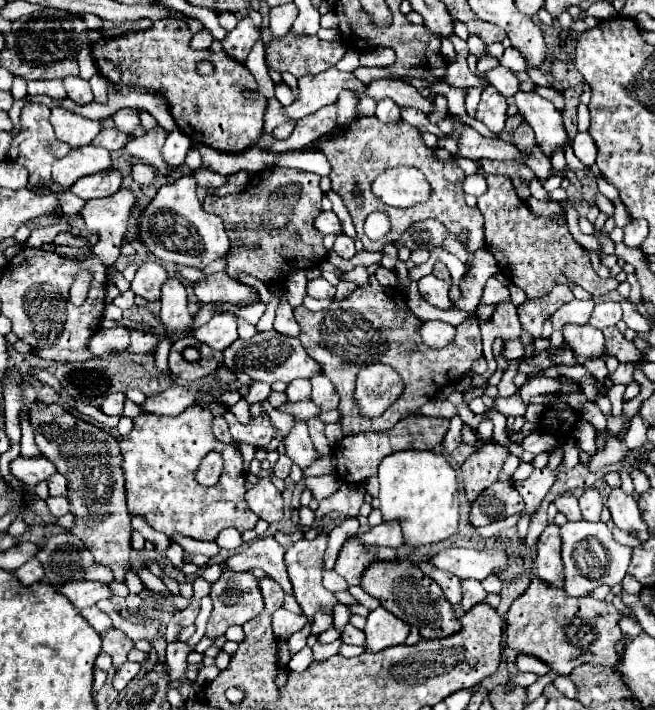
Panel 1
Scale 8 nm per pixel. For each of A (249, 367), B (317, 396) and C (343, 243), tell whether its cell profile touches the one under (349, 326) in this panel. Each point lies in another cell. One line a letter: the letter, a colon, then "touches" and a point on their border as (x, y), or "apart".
A: touches (309, 354)
B: touches (333, 387)
C: apart

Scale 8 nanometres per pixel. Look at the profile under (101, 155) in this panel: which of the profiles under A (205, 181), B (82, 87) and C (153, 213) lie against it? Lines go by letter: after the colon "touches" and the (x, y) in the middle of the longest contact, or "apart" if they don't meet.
A: apart
B: apart
C: apart

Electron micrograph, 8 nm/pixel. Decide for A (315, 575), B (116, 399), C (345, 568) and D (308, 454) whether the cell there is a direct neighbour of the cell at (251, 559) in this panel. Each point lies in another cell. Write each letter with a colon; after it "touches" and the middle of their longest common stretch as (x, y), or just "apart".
A: touches (286, 570)
B: apart
C: apart
D: apart

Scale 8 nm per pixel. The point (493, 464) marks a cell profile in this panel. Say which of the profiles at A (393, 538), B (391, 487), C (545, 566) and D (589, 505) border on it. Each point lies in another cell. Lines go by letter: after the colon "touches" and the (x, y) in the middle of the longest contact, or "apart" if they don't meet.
A: apart
B: touches (460, 480)
C: apart
D: apart

